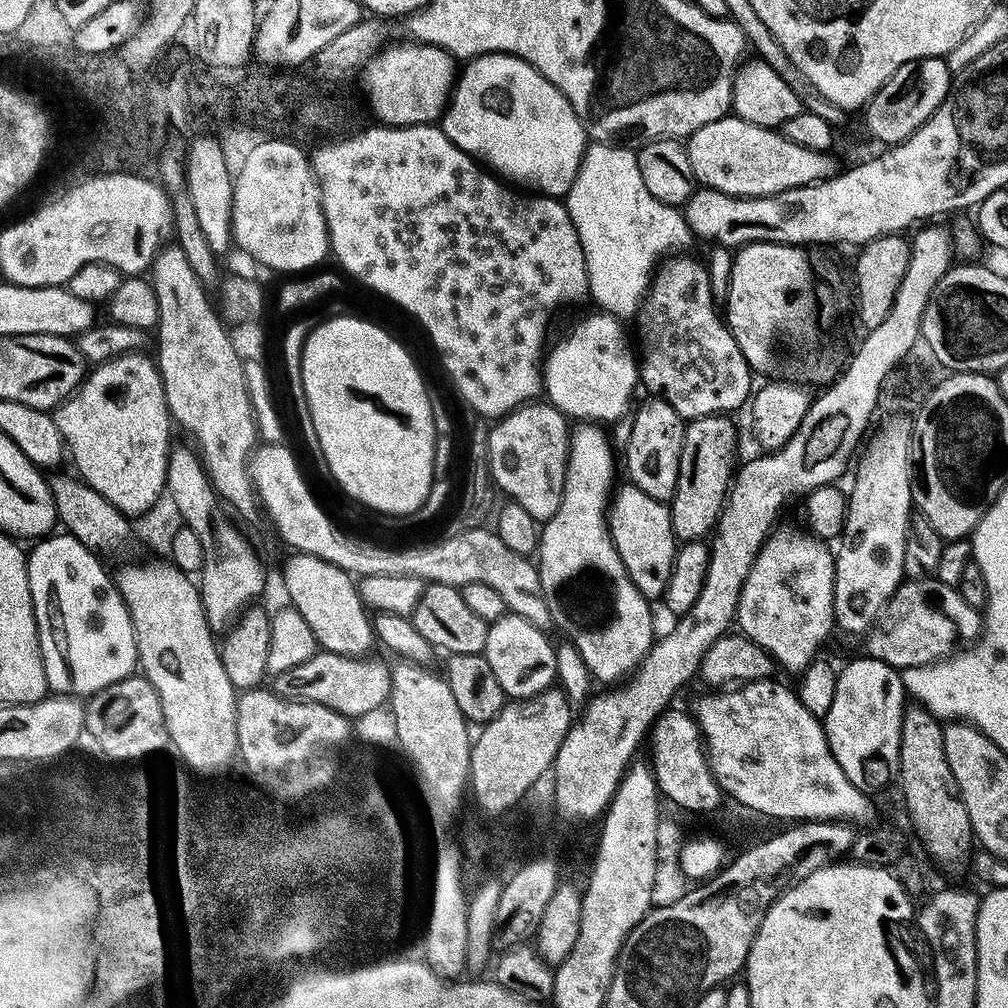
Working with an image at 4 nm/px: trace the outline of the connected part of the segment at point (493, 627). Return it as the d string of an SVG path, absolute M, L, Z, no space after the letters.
M505 614L489 623L482 654L490 662L490 670L494 670L494 678L498 678L505 697L526 700L553 687L557 679L556 649L544 636L547 635L541 629L521 616Z

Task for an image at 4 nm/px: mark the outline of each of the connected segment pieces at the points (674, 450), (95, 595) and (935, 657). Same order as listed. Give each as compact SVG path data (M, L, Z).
M647 398L635 409L631 417L632 429L628 432L628 476L627 479L638 486L650 498L671 501L678 486L678 466L682 454L682 442L686 421L670 406L670 402L659 398Z
M69 534L49 535L41 539L33 552L27 553L30 594L40 635L40 653L48 687L53 693L77 698L91 698L119 680L133 675L138 668L136 635L128 608L116 589L116 581L100 565L101 557Z
M934 576L903 581L888 599L879 620L867 633L867 655L885 660L892 668L919 668L945 660L957 647L956 638L975 641L983 631L983 615L962 598L959 589Z

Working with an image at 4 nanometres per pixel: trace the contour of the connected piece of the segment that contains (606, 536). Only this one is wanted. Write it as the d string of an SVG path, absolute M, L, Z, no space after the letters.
M580 422L571 429L572 445L568 451L566 486L558 510L549 520L543 521L538 567L542 594L550 610L552 628L560 631L560 636L577 648L582 662L597 681L600 679L604 686L612 686L639 669L644 655L653 646L654 635L652 636L652 608L648 605L651 604L649 597L642 595L638 586L634 586L608 529L608 510L614 495L614 485L617 483L616 456L612 453L612 444L603 431L607 432L596 422Z

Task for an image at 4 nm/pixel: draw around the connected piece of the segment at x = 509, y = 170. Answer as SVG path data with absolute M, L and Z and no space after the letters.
M489 54L465 64L442 117L442 130L450 142L513 185L525 184L525 189L542 196L567 197L586 151L585 121L572 109L572 103L539 70L517 56Z

